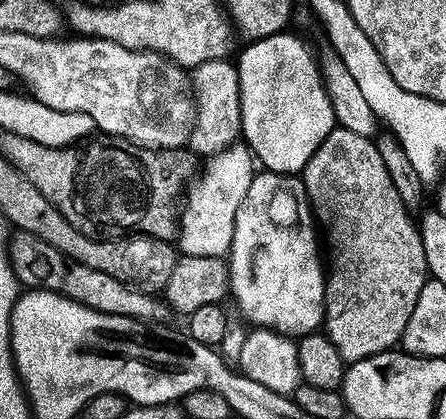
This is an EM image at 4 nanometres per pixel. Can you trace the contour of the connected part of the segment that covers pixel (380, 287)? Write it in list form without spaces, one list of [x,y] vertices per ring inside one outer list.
[[[335,126],[302,169],[300,179],[305,199],[324,229],[325,243],[330,243],[326,336],[347,365],[391,351],[412,318],[428,269],[419,225],[400,202],[377,143]]]

